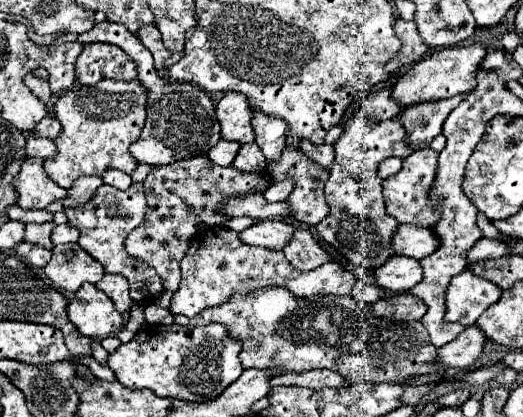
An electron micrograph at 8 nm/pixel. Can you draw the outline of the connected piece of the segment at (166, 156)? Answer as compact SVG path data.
M96 23L90 31L78 35L80 43L110 43L118 45L138 63L138 81L148 91L146 105L146 125L142 129L140 139L130 147L132 157L138 163L146 165L168 165L180 159L190 159L196 155L206 155L220 141L220 123L216 119L214 103L206 91L190 83L170 83L162 79L154 67L154 59L150 51L140 43L140 39L128 29L120 27L120 23Z

